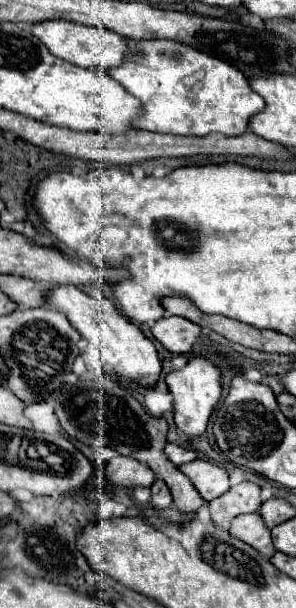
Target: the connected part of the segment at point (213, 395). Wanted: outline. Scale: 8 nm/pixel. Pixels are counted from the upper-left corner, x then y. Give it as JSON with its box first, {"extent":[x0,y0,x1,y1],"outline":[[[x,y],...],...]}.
{"extent":[167,356,221,438],"outline":[[[203,356],[191,358],[181,370],[167,374],[167,386],[169,392],[175,398],[175,424],[179,430],[183,430],[189,438],[201,436],[207,428],[209,416],[215,408],[215,404],[221,398],[221,368]]]}

